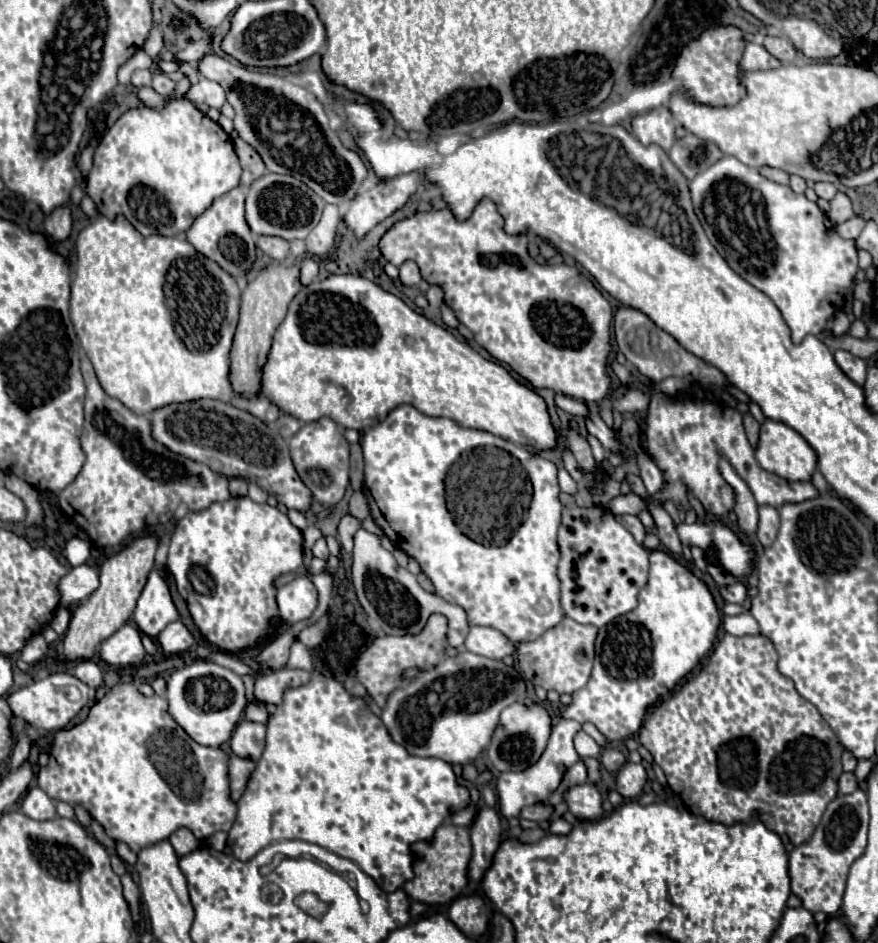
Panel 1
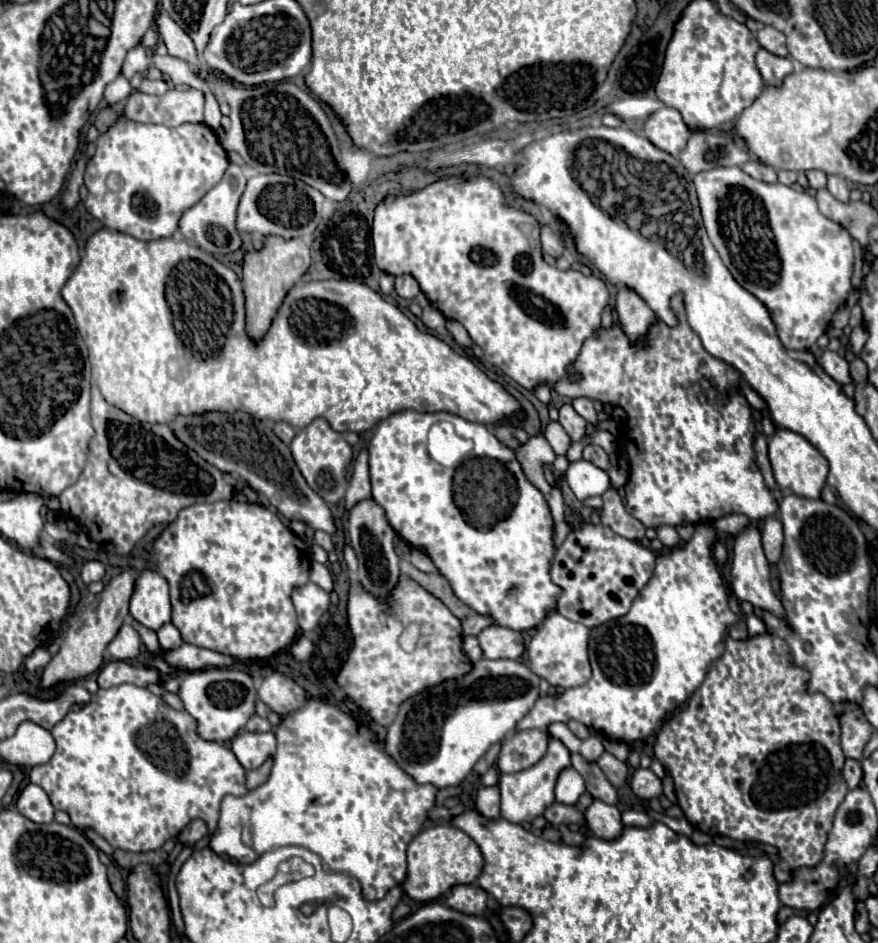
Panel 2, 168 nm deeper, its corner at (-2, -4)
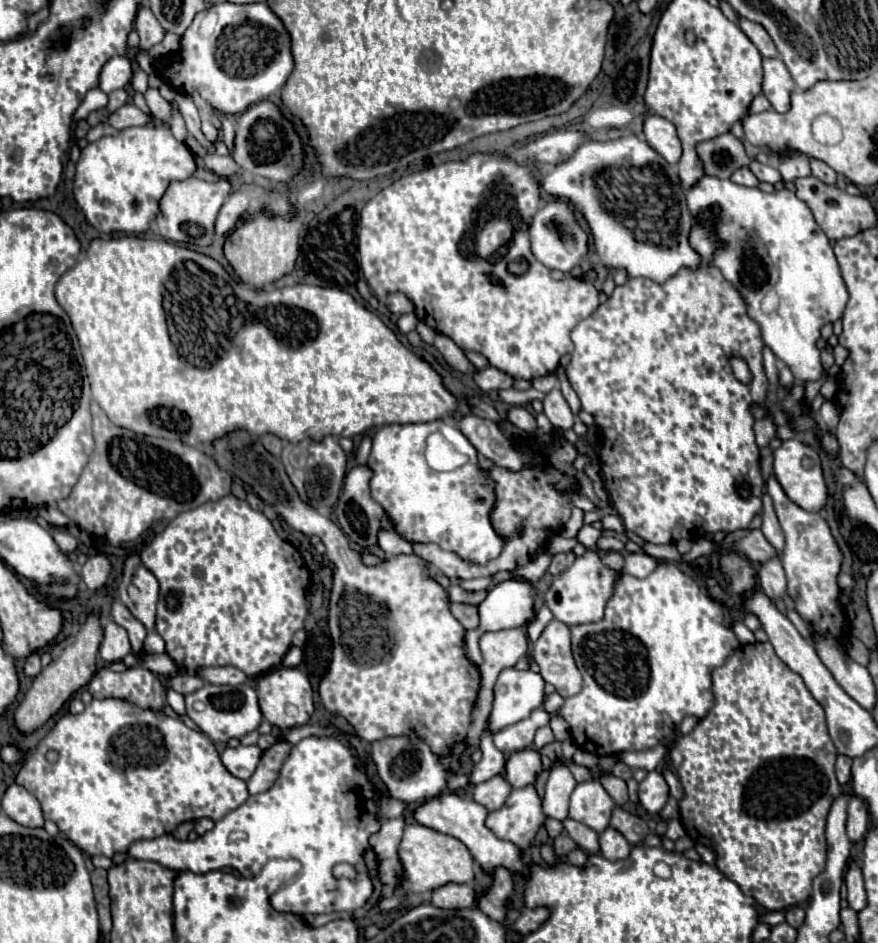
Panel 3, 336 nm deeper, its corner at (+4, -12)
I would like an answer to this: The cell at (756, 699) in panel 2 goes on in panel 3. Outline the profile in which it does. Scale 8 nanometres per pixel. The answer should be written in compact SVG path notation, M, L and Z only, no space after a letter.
M752 643L752 645L742 645L734 651L734 655L714 671L712 675L712 691L714 691L714 707L708 711L704 719L692 729L690 735L682 735L674 747L670 749L670 761L678 769L678 779L684 787L684 799L680 801L680 815L682 815L682 825L688 833L688 837L694 843L702 843L710 847L716 853L716 869L724 873L730 881L734 881L742 893L754 897L756 903L760 903L764 909L776 909L784 911L786 907L806 903L812 895L812 879L824 871L826 865L826 837L824 837L824 827L826 827L826 815L830 811L832 801L842 793L836 775L834 775L834 761L836 761L836 749L834 743L828 735L826 729L826 719L824 719L824 709L814 701L812 693L806 689L802 677L790 671L786 663L780 661L780 657L774 653L772 645L766 643Z

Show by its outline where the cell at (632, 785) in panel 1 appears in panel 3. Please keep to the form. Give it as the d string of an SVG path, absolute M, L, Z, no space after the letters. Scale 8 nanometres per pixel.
M650 771L648 777L640 783L640 789L638 789L640 805L648 813L660 813L662 807L666 805L666 801L668 801L668 795L670 795L668 785L658 771Z

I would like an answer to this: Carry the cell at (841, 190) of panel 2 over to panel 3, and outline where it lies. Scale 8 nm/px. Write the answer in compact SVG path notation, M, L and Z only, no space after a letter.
M810 159L810 167L812 167L812 175L818 177L820 181L826 181L826 183L830 183L830 185L836 183L836 171L834 171L830 165L826 165L824 161L820 161L820 159Z

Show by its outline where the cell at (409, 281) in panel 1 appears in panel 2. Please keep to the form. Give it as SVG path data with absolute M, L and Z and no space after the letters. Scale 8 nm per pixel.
M398 275L396 277L396 293L404 299L414 299L420 293L420 285L412 275Z

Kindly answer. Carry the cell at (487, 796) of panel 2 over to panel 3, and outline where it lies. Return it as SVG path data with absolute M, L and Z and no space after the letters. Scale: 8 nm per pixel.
M494 775L492 779L474 787L474 801L484 805L488 811L500 809L510 795L512 785L506 781L504 775Z

